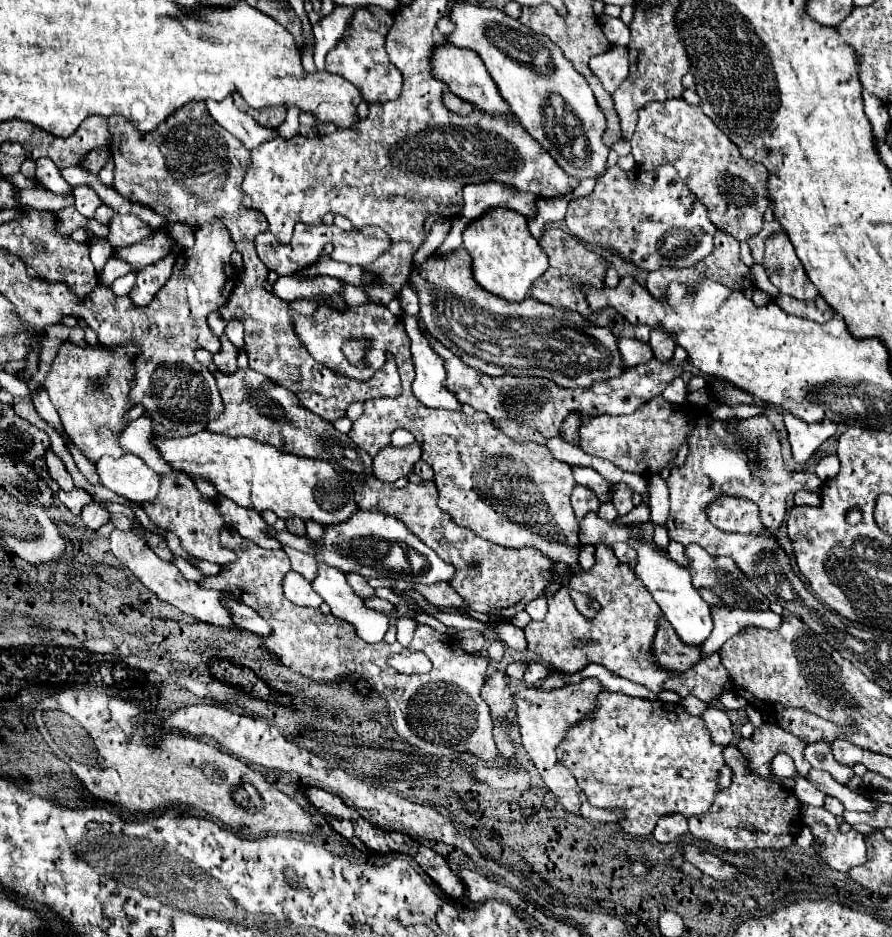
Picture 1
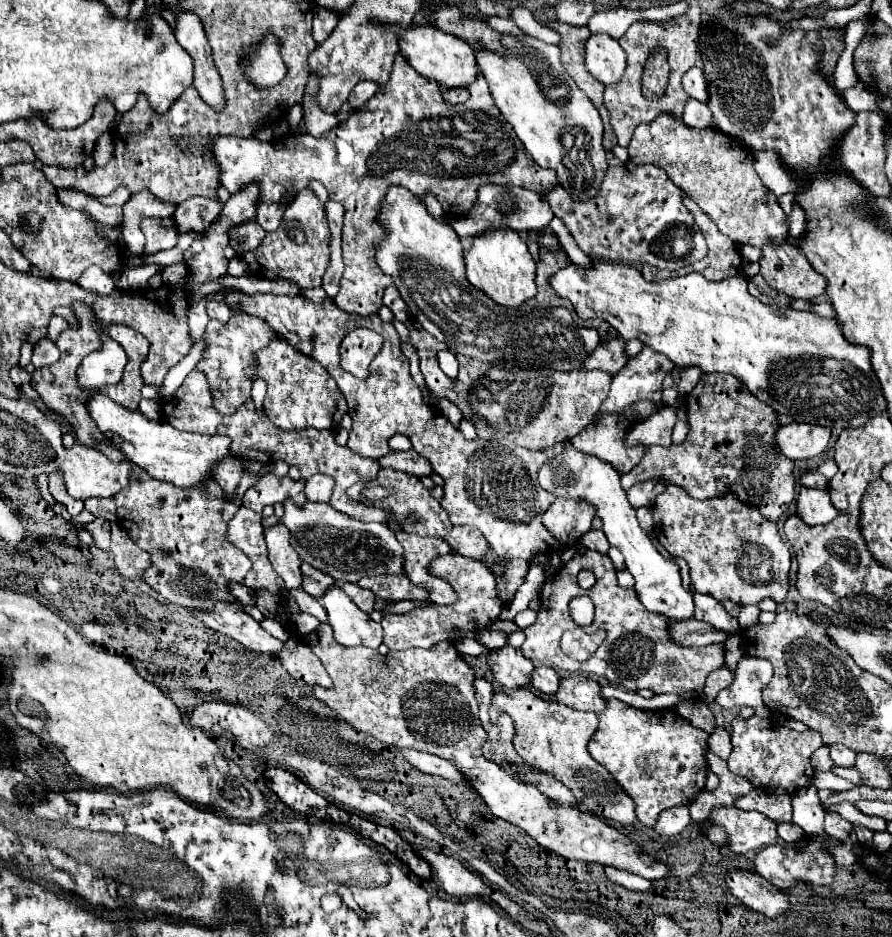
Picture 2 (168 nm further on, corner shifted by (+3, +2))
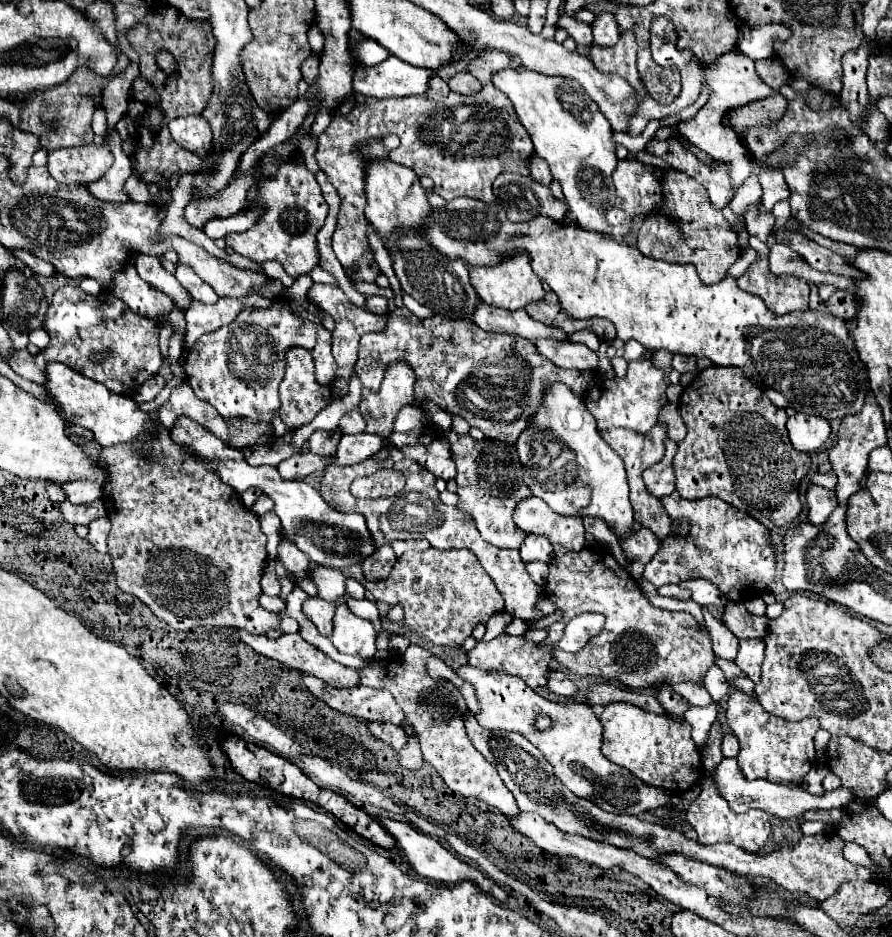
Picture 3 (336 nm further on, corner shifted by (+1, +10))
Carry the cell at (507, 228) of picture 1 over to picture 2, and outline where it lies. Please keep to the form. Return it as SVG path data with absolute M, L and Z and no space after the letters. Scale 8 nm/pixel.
M488 231L474 237L474 243L466 253L466 279L492 301L510 309L520 307L526 299L536 295L536 263L528 251L528 245L516 231Z

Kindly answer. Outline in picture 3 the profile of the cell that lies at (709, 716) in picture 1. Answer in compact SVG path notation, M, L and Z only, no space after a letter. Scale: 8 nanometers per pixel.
M724 733L724 737L722 737L722 753L724 753L724 757L736 757L738 755L738 739L736 739L736 735L732 735L732 733Z

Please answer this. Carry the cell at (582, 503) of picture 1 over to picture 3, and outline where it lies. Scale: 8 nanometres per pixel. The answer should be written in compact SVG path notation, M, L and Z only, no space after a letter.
M536 497L522 499L514 511L514 523L524 531L546 537L554 547L560 549L580 551L582 547L586 547L584 543L586 529L582 525L582 519L558 515L542 499Z

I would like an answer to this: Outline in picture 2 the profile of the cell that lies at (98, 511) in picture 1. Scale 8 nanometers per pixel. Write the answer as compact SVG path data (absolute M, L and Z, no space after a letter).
M96 519L88 525L84 525L86 531L90 531L90 535L94 537L94 545L102 551L110 549L110 523L106 519Z

